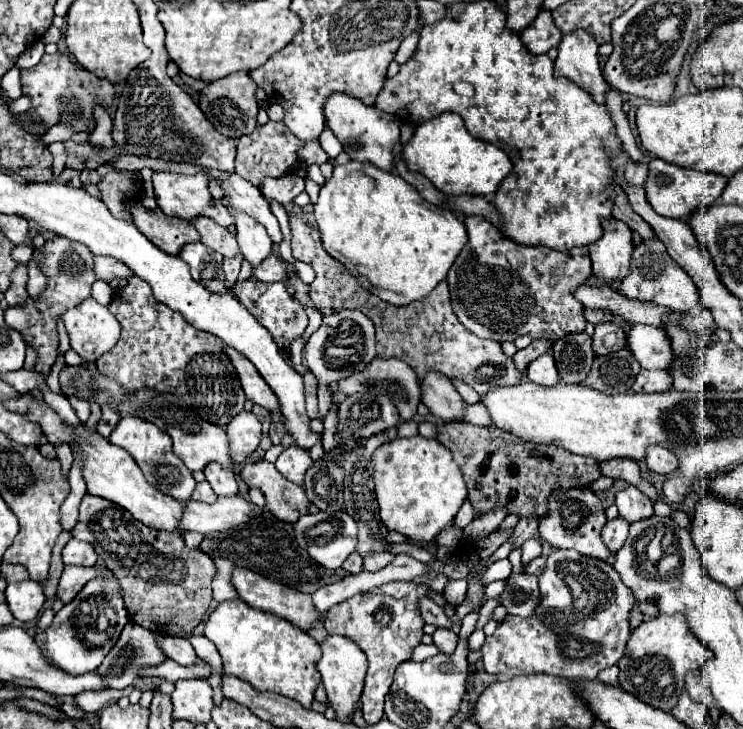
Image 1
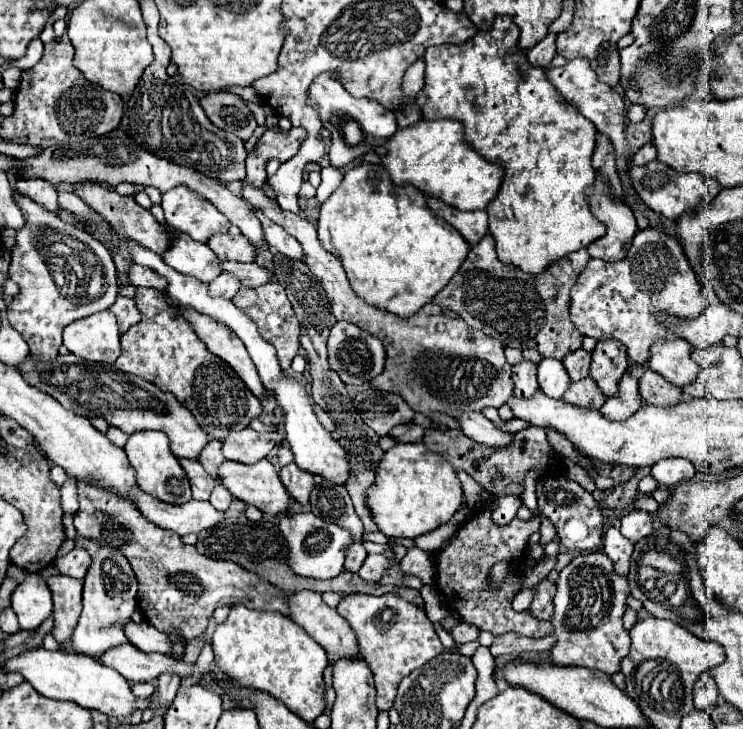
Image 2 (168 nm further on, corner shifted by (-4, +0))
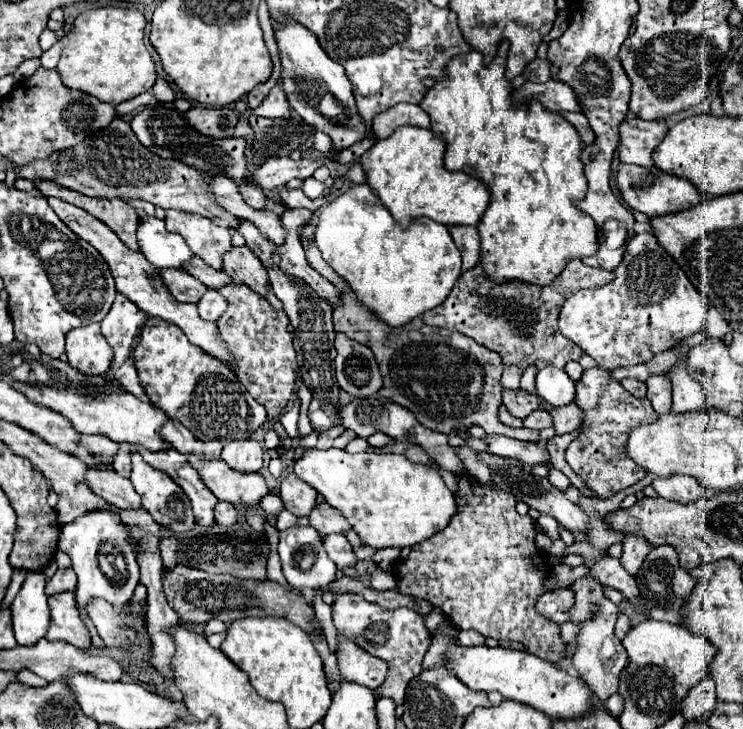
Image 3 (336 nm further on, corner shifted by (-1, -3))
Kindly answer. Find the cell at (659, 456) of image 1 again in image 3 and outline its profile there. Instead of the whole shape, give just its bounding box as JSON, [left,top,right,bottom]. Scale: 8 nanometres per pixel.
[653,474,703,504]

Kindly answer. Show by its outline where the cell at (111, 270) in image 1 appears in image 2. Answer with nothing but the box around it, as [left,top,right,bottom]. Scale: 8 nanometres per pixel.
[130,265,168,291]

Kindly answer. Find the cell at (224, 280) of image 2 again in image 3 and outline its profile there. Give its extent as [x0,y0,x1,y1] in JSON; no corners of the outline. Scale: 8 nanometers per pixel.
[199,288,227,320]

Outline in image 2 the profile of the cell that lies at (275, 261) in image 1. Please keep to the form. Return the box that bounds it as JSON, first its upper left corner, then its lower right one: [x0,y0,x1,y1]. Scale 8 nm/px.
[220,261,272,287]

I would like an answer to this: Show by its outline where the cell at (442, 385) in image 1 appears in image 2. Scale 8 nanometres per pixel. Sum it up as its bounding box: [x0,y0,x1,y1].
[456,413,514,447]

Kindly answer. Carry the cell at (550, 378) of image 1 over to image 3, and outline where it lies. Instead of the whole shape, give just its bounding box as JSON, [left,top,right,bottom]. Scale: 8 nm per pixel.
[535,366,575,406]

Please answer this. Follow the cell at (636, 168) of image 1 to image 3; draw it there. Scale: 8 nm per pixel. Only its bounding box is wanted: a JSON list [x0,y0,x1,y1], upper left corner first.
[619,118,665,166]

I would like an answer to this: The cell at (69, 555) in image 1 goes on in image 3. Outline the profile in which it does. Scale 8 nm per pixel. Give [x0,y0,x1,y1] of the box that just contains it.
[45,568,77,594]

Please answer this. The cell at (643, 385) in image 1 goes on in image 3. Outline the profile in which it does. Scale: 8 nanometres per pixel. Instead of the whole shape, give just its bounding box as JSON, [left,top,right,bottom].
[647,376,671,414]

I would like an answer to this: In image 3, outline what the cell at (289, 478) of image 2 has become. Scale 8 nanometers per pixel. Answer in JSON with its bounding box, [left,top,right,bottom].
[279,474,317,516]

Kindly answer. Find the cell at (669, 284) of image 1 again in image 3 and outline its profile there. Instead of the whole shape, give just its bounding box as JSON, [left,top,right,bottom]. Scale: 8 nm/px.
[559,232,709,370]

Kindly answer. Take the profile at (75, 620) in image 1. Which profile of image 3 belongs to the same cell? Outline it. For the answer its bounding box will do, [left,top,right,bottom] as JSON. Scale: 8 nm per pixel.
[59,512,139,622]

